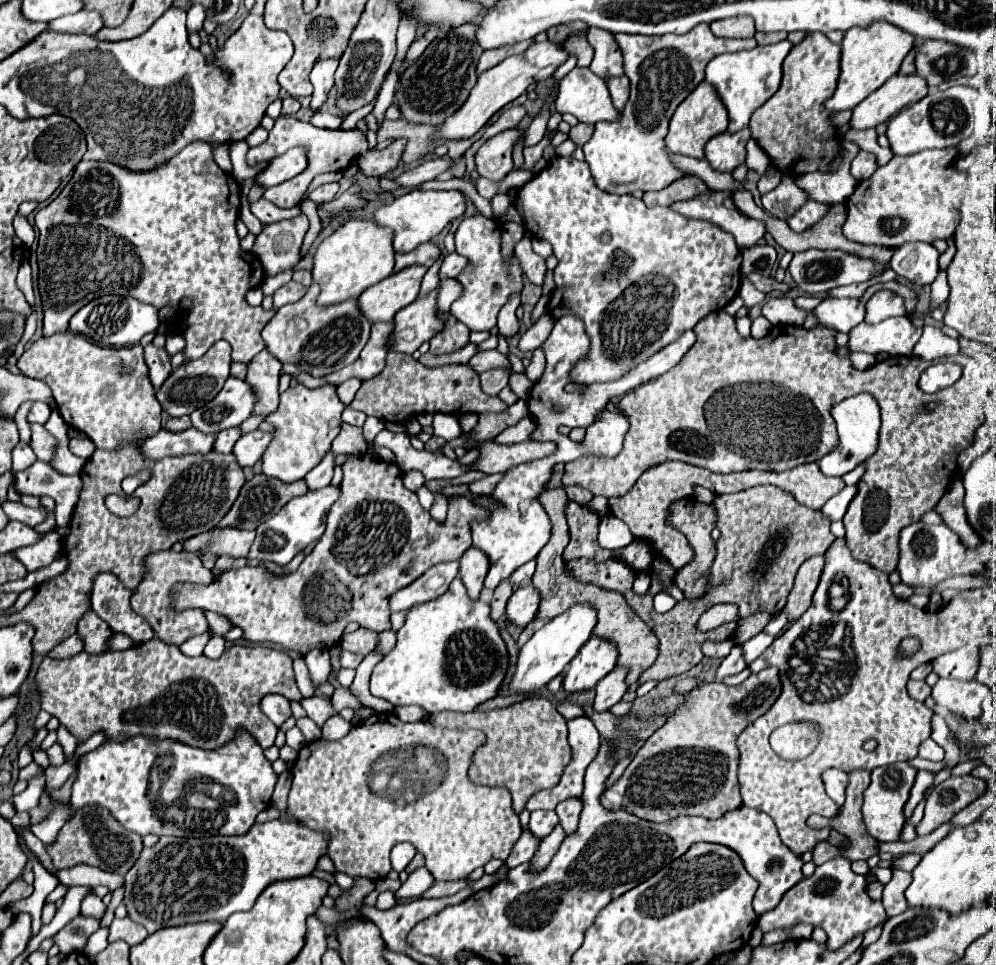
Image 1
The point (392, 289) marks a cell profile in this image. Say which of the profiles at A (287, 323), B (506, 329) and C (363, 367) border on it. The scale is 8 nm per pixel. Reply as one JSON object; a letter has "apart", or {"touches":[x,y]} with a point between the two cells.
{"A":{"touches":[362,313]},"B":"apart","C":{"touches":[381,322]}}

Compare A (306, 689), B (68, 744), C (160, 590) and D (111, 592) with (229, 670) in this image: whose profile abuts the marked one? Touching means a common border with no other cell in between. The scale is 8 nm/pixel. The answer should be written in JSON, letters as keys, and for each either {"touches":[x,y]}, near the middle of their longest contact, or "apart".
{"A":{"touches":[295,678]},"B":{"touches":[70,732]},"C":{"touches":[165,640]},"D":{"touches":[145,641]}}

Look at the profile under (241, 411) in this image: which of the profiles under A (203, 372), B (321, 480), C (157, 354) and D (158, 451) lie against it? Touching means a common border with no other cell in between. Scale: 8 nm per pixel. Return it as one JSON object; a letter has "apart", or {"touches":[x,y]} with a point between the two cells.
{"A":{"touches":[212,398]},"B":"apart","C":"apart","D":{"touches":[203,431]}}

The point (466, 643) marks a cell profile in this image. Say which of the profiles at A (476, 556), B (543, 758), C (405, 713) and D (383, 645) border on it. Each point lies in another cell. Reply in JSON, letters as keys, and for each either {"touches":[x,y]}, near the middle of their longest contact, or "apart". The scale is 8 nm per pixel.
{"A":{"touches":[466,590]},"B":{"touches":[452,711]},"C":{"touches":[415,706]},"D":{"touches":[393,647]}}

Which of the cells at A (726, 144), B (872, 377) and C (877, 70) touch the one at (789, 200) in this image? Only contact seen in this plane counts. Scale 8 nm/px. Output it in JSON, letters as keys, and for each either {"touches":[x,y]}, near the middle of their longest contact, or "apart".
{"A":"apart","B":"apart","C":"apart"}

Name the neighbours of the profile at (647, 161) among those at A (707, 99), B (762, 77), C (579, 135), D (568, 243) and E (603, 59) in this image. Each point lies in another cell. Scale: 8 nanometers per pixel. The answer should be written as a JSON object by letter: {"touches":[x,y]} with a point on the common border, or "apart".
{"A":{"touches":[674,112]},"B":{"touches":[724,53]},"C":{"touches":[590,136]},"D":{"touches":[598,185]},"E":{"touches":[620,51]}}

